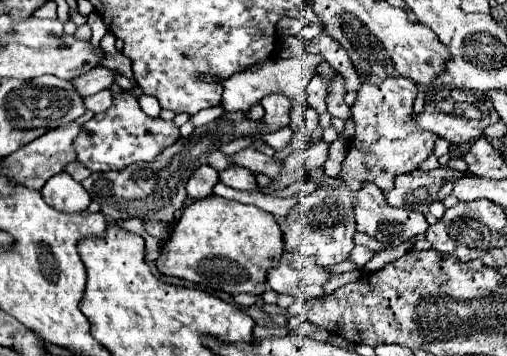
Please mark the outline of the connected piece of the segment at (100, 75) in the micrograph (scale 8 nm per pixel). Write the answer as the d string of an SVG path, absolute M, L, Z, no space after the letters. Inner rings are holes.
M97 66L97 68L89 70L87 74L73 78L71 84L75 86L75 90L79 92L81 98L87 98L87 96L97 94L101 90L107 90L113 84L113 80L115 80L115 72L109 72L107 68Z

